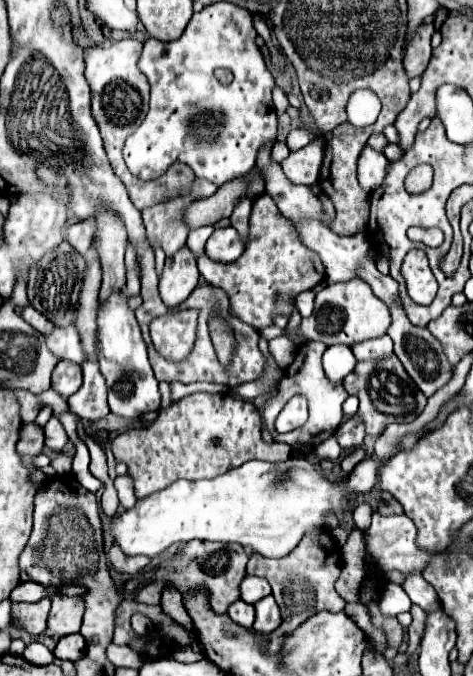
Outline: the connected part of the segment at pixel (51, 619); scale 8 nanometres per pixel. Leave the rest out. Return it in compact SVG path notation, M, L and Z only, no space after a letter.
M52 597L52 609L48 615L48 627L44 635L66 637L80 631L84 613L82 597Z

